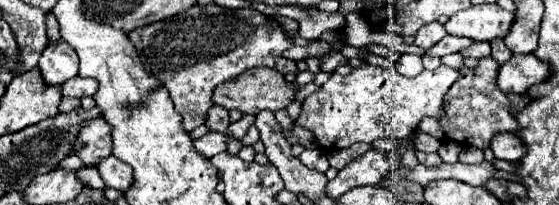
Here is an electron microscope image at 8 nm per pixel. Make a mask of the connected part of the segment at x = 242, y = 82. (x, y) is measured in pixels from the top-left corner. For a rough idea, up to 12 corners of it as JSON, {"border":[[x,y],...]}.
{"border":[[253,68],[214,90],[242,114],[286,108],[296,94],[280,72]]}

